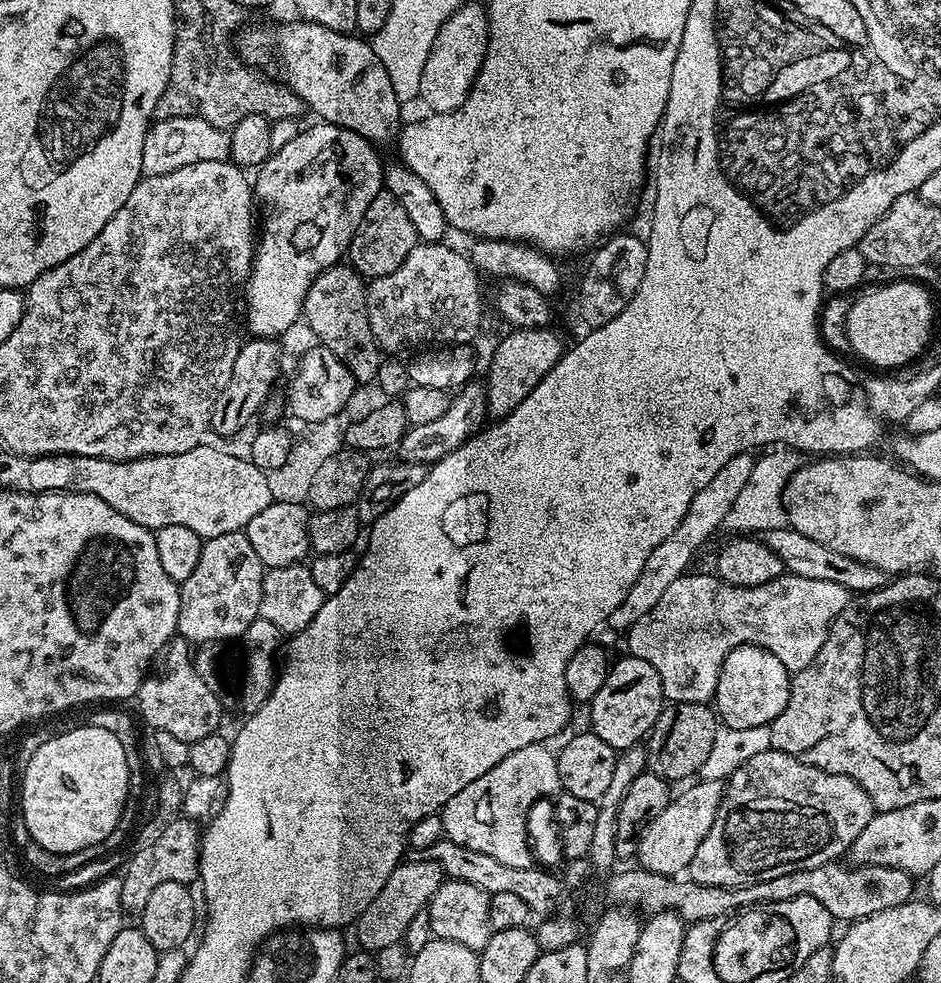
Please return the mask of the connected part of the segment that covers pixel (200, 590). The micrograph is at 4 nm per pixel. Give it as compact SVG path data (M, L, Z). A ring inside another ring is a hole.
M244 532L218 534L218 538L204 540L202 558L198 558L198 566L194 566L194 574L190 574L190 578L186 578L180 585L177 633L196 646L208 646L213 642L220 642L216 640L239 641L246 626L250 626L250 622L254 622L260 615L265 571L263 562L258 558L258 554L254 554L254 546L250 546L250 538Z

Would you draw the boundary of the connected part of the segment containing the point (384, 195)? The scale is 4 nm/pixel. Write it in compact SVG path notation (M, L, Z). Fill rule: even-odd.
M387 190L381 191L381 196L376 196L368 204L368 209L363 209L359 217L356 232L352 240L346 245L346 256L351 267L355 268L364 278L375 278L394 274L402 262L414 250L418 242L414 222L410 222L406 210L402 210L402 202L398 202Z

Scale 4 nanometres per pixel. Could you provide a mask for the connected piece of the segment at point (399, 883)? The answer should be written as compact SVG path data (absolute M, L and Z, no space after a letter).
M421 858L415 860L413 864L408 864L409 862L399 864L394 874L386 878L386 886L378 890L374 902L370 902L370 906L366 906L366 910L357 918L354 931L356 931L356 940L360 943L357 945L361 949L375 954L382 950L382 946L401 943L406 934L406 926L410 926L414 914L425 911L430 898L434 898L434 890L438 890L438 886L446 878L444 870L442 866L432 863L431 860Z

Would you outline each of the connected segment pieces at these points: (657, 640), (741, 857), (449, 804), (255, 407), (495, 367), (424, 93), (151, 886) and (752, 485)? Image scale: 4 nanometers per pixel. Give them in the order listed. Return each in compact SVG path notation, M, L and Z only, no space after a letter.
M685 574L678 577L675 582L667 587L666 592L662 595L662 598L659 599L658 604L626 632L626 637L628 637L627 651L631 653L631 655L642 658L646 662L650 662L650 666L654 666L654 670L658 670L658 678L662 678L662 690L664 691L665 697L674 704L678 702L708 704L709 701L715 697L718 678L722 670L722 662L735 648L741 648L744 644L756 644L762 650L774 654L774 658L778 658L778 662L782 662L782 666L786 666L789 673L795 674L801 672L803 668L810 666L810 662L814 662L818 650L824 645L824 639L828 636L828 627L834 622L834 618L838 618L838 614L842 614L842 610L846 610L846 606L850 599L849 592L842 586L838 586L838 582L822 582L819 578L798 578L791 574L785 574L776 580L766 582L762 586L743 588L742 586L727 584L727 582L720 579L719 575L711 575L712 576L691 576L691 574Z
M769 750L742 763L728 777L718 818L686 872L699 884L741 888L778 874L831 864L851 849L873 814L870 798L858 782Z
M541 742L522 746L522 750L514 750L498 766L486 770L470 786L462 786L454 798L450 798L440 809L442 826L447 839L453 840L458 846L469 847L470 850L478 850L479 853L493 857L503 865L516 867L530 867L534 864L532 859L532 848L528 845L528 815L532 807L539 802L543 796L555 797L561 791L560 779L558 778L558 766L556 765L556 752L548 749L547 743Z
M252 338L249 341L249 344L248 341L241 343L230 382L226 382L226 390L222 390L212 408L210 428L220 436L232 436L242 431L259 414L280 376L280 348L276 345L279 343L272 338Z
M551 327L543 328L517 328L509 331L509 336L504 336L496 344L492 352L492 361L488 364L488 416L499 418L510 414L514 406L519 406L534 386L550 374L561 356L566 351L566 344L560 341L560 336L552 332Z
M465 2L458 10L454 10L454 14L450 14L450 18L446 22L442 22L442 26L438 30L438 38L434 38L434 46L426 58L426 66L422 66L420 95L418 97L419 103L424 103L425 106L428 107L425 109L427 109L429 113L458 110L462 106L462 102L466 102L466 98L470 94L472 84L476 80L476 75L482 66L487 49L487 7L485 7L483 3L472 4L472 2Z
M173 818L159 829L160 833L145 848L140 848L128 860L120 876L122 882L122 906L129 917L139 917L140 911L157 886L162 882L178 882L191 885L200 874L201 829L197 821Z
M776 446L761 456L755 461L746 486L726 513L722 528L724 532L732 532L728 534L762 534L788 524L788 514L784 511L784 487L788 479L802 467L801 453L794 448Z

